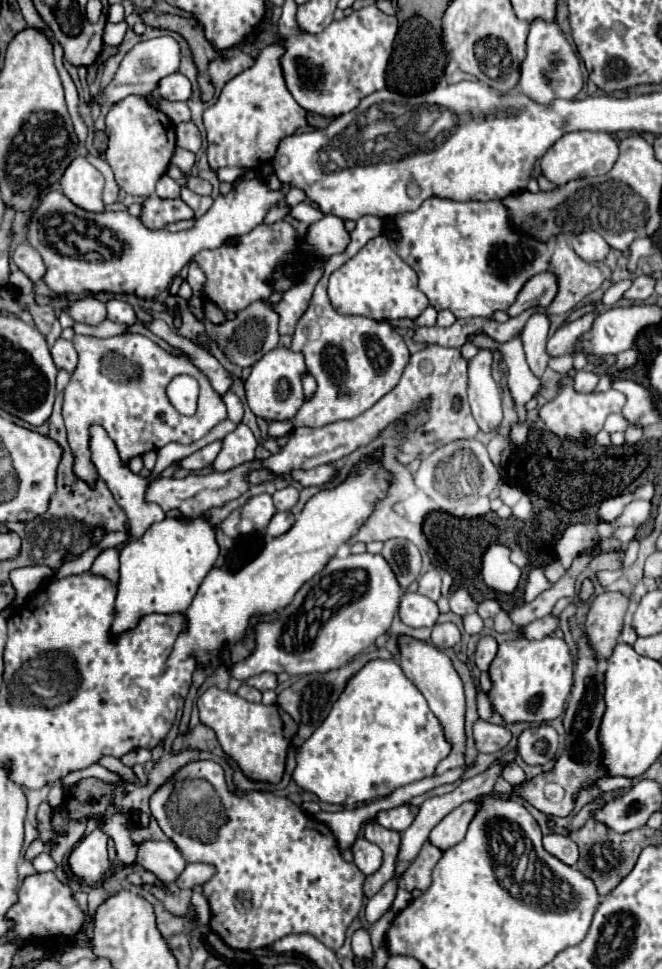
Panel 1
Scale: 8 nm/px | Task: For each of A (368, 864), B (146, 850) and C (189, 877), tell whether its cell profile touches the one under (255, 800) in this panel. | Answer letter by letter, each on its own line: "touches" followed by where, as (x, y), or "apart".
A: touches (359, 869)
B: touches (179, 850)
C: touches (205, 863)

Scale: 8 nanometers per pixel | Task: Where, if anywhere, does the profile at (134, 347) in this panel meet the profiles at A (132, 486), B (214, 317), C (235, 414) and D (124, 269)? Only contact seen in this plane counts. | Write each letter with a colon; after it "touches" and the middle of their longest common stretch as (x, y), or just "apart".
A: touches (111, 440)
B: apart
C: touches (225, 406)
D: apart

